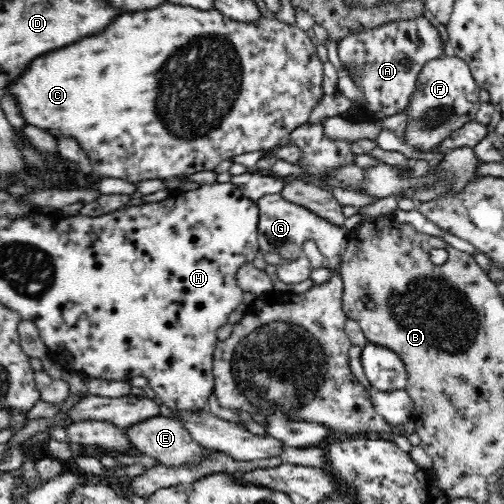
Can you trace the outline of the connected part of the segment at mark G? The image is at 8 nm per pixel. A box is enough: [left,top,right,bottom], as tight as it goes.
[257,194,350,272]

